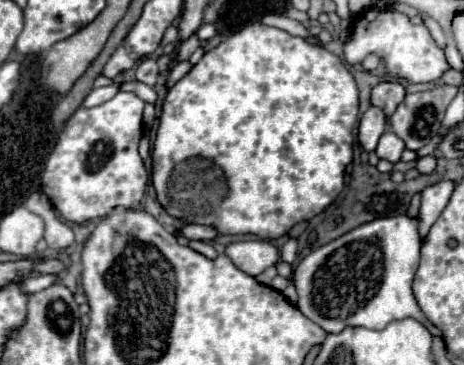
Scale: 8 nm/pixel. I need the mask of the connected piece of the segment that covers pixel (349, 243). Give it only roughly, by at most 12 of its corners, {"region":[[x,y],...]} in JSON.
{"region":[[374,219],[314,249],[298,309],[326,333],[418,319],[416,219]]}

